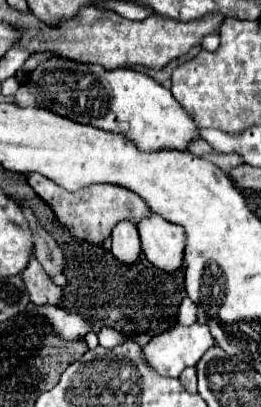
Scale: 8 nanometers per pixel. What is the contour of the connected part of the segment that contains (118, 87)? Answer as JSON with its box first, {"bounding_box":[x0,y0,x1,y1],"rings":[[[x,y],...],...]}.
{"bounding_box":[26,57,200,151],"rings":[[[52,57],[28,75],[26,85],[34,93],[40,107],[64,115],[76,123],[126,135],[142,151],[158,151],[162,147],[186,151],[192,141],[200,139],[200,127],[174,99],[170,89],[164,89],[152,77],[134,69],[106,71],[100,65]]]}

